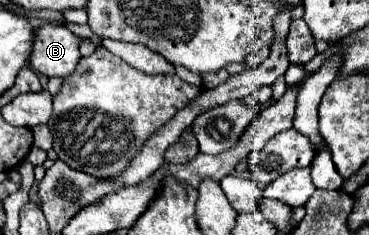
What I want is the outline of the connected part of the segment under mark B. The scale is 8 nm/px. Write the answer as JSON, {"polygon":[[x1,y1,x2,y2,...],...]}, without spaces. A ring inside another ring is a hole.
{"polygon":[[43,25,35,33,31,67,45,77,67,79,81,59,79,39,63,25]]}

